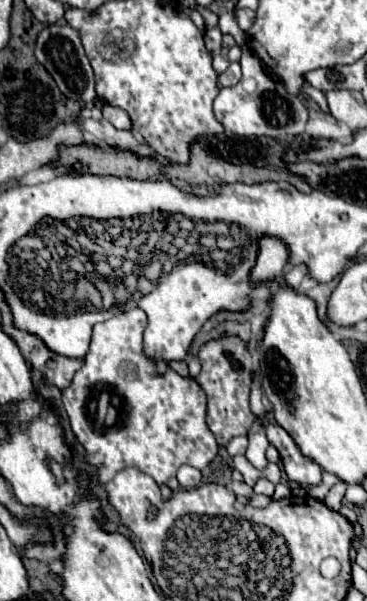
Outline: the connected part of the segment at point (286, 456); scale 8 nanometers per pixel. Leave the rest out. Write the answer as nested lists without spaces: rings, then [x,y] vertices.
[[[271,420],[267,426],[267,440],[279,450],[283,468],[291,482],[297,482],[299,486],[321,484],[321,466],[309,456],[305,456],[291,438],[291,434],[285,428],[281,428],[275,420]]]

